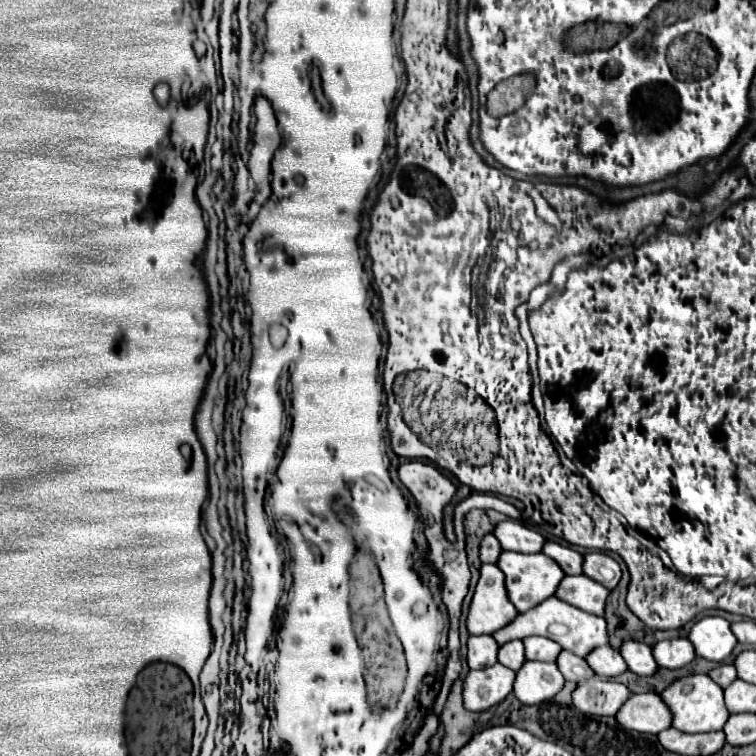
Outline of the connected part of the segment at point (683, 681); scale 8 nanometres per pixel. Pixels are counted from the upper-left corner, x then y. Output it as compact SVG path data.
M687 675L671 683L663 693L663 701L671 707L673 727L685 733L703 733L703 731L721 731L729 719L729 711L723 701L723 689L709 675Z

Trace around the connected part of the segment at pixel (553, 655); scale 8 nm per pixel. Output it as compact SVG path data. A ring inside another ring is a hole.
M527 637L525 643L525 655L527 659L537 661L557 661L557 655L561 653L561 645L557 645L553 639L545 637Z

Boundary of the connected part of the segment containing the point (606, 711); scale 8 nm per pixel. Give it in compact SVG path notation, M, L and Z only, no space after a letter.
M593 677L573 691L573 705L591 715L615 715L629 697L631 691L625 685Z

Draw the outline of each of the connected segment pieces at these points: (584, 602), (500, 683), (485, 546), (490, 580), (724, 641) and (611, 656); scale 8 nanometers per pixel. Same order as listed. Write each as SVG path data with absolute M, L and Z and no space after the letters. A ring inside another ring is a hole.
M567 575L563 585L559 585L559 593L555 593L561 601L575 605L593 615L605 615L605 601L609 591L587 575Z
M495 663L493 667L481 671L469 671L465 677L463 703L469 711L485 711L501 703L513 691L513 683L515 671L501 663Z
M489 533L487 537L483 537L481 541L481 549L479 549L479 557L483 563L497 563L499 555L501 555L501 545L497 541L497 537L493 533Z
M481 565L481 579L471 599L467 629L471 635L495 633L509 625L519 611L511 603L505 587L505 575L497 565Z
M705 617L695 623L689 633L689 641L695 647L697 657L715 663L725 661L737 645L731 625L723 617Z
M609 645L593 649L593 653L589 653L589 657L585 657L585 661L593 667L593 671L597 675L603 675L603 677L617 677L627 671L627 663L623 661L621 653L611 649Z

